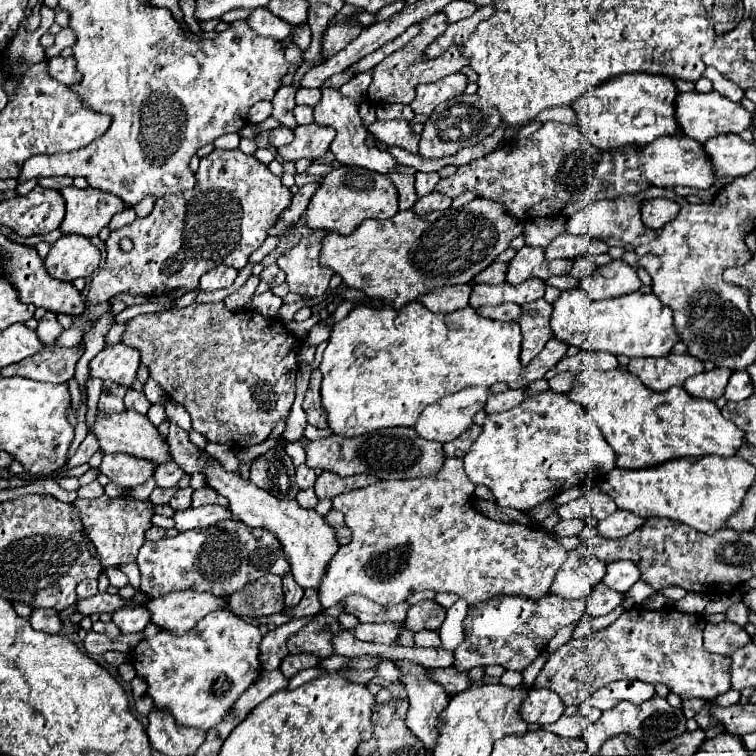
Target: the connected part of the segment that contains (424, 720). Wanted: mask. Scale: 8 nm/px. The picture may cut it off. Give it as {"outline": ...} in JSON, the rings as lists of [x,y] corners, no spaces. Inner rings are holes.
{"outline":[[[396,663],[400,669],[404,669],[402,683],[408,691],[410,709],[406,715],[406,727],[426,745],[428,753],[434,753],[436,741],[440,737],[440,711],[450,701],[450,695],[440,687],[438,683],[432,683],[424,675],[424,669],[416,663]]]}

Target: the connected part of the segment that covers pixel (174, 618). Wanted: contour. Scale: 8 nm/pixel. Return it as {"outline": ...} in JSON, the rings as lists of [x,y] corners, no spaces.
{"outline":[[[174,591],[172,595],[152,599],[146,605],[152,613],[152,623],[162,629],[176,631],[176,635],[182,635],[184,631],[190,631],[210,611],[222,609],[226,605],[226,599],[212,593]]]}

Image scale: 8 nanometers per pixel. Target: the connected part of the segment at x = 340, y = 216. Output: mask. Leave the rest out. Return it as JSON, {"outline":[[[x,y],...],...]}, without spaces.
{"outline":[[[362,167],[352,171],[334,169],[320,183],[320,189],[310,199],[306,209],[306,225],[310,229],[334,231],[340,235],[350,235],[364,219],[390,219],[398,213],[398,195],[392,181],[382,175]]]}

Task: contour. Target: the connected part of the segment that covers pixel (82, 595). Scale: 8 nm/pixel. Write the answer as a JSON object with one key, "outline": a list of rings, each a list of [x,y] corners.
{"outline":[[[84,579],[78,587],[76,587],[76,593],[78,593],[78,599],[86,599],[86,597],[92,597],[98,593],[98,581],[96,579]]]}

